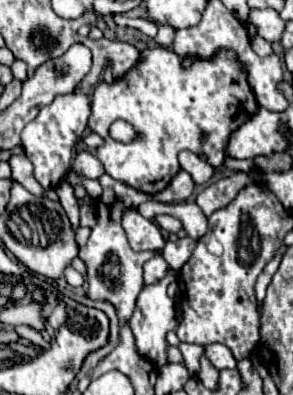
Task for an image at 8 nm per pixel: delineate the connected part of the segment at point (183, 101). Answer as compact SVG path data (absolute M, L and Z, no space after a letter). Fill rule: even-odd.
M156 45L156 47L144 49L140 61L126 75L114 79L112 83L100 81L96 85L96 91L92 95L92 115L90 115L88 127L104 139L104 145L96 149L96 157L102 161L106 173L114 177L116 181L122 181L142 193L154 195L154 193L160 193L180 171L178 151L182 149L188 149L196 153L198 157L206 157L206 161L212 167L220 167L226 159L226 145L230 141L230 133L234 131L236 115L238 115L238 127L240 127L256 111L258 111L258 103L250 89L246 67L232 49L220 49L218 53L214 53L214 57L204 59L198 55L178 55L168 47ZM186 57L192 59L192 65L188 67L182 65ZM116 119L130 123L138 137L130 143L114 141L108 129ZM202 133L208 135L204 143L200 141Z

